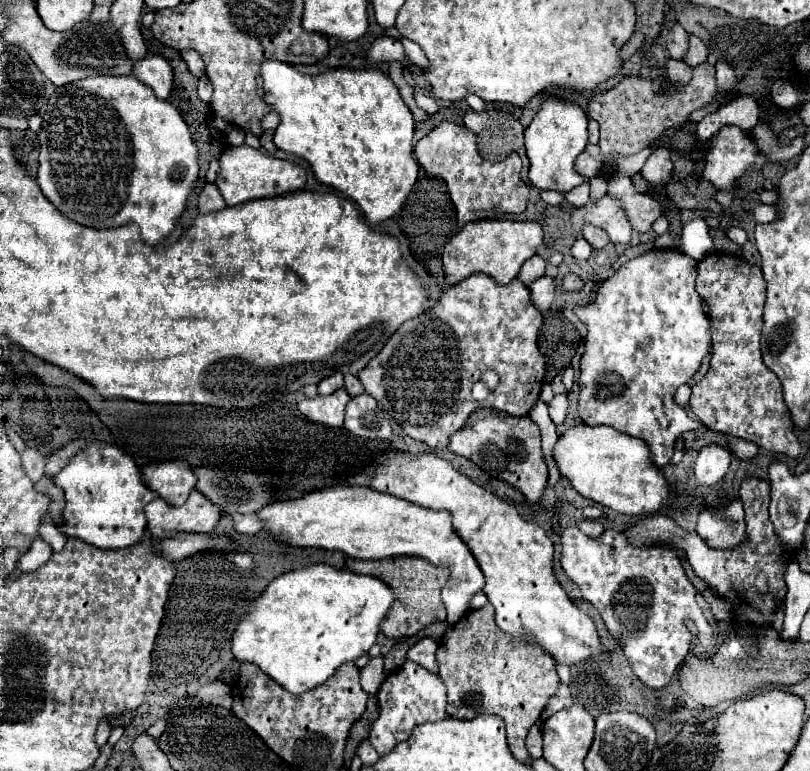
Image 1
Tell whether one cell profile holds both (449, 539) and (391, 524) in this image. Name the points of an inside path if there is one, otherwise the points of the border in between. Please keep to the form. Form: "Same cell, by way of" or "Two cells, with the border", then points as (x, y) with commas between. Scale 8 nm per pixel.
Same cell, by way of (421, 534)

